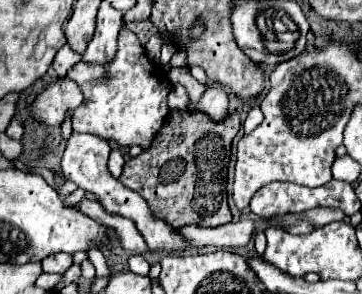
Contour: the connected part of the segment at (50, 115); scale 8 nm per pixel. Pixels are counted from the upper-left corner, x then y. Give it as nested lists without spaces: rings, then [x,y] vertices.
[[[62,77],[48,85],[36,97],[36,101],[30,105],[30,111],[32,117],[44,123],[46,127],[58,127],[64,121],[66,111],[76,109],[80,103],[82,103],[80,87],[72,79]]]

